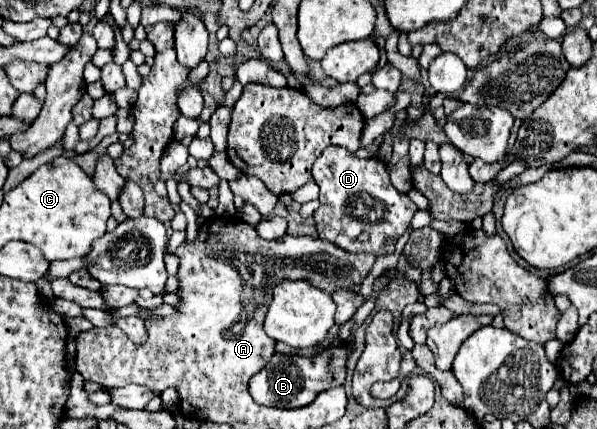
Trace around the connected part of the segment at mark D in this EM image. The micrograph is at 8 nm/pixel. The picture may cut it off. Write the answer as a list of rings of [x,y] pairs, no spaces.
[[[326,147],[322,155],[312,165],[312,177],[320,185],[320,209],[314,213],[318,237],[326,239],[348,253],[372,253],[372,255],[390,255],[394,253],[394,243],[410,227],[412,215],[418,211],[408,195],[402,195],[394,189],[388,177],[386,163],[376,157],[356,159],[348,149]]]

